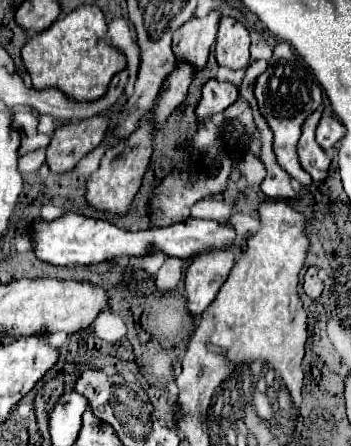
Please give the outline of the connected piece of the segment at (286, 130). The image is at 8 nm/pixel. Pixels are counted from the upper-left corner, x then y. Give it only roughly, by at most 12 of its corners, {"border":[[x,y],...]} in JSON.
{"border":[[288,43],[256,81],[274,153],[300,185],[296,145],[304,119],[322,103],[310,67]]}

